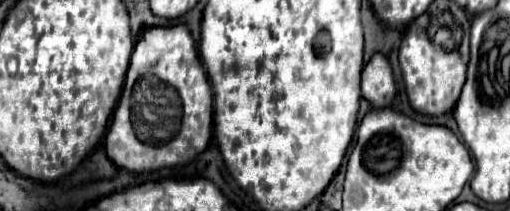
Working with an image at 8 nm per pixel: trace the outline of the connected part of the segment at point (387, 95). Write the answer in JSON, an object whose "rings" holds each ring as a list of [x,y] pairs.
{"rings":[[[375,53],[361,73],[361,91],[363,97],[375,105],[375,109],[383,109],[391,105],[395,95],[395,79],[391,65],[383,53]]]}

